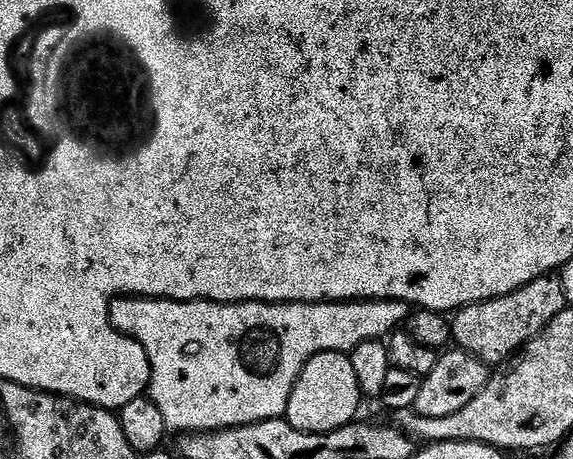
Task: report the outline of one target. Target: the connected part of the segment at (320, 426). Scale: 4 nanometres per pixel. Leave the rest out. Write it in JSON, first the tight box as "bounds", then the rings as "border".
{"bounds":[285,350,361,434],"border":[[[338,350],[321,352],[310,358],[305,368],[301,368],[297,384],[289,396],[285,421],[297,432],[328,434],[356,421],[359,402],[361,395],[350,357]]]}

